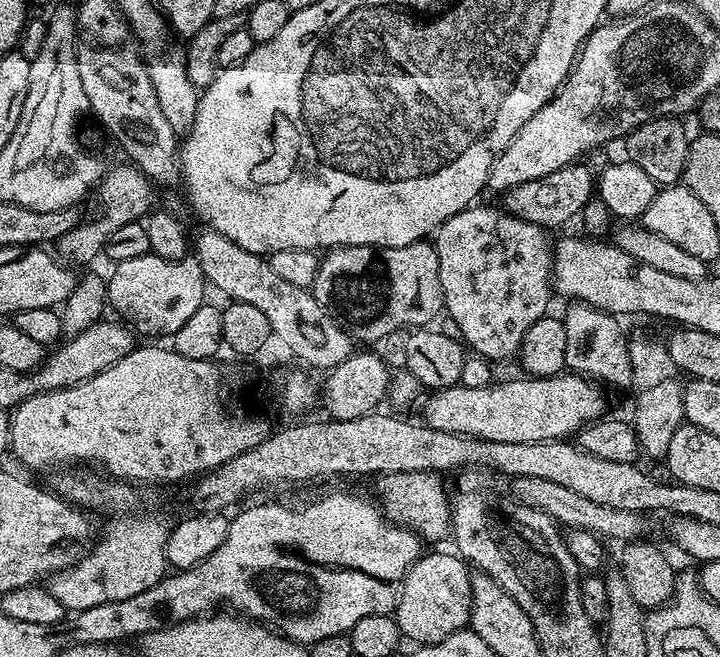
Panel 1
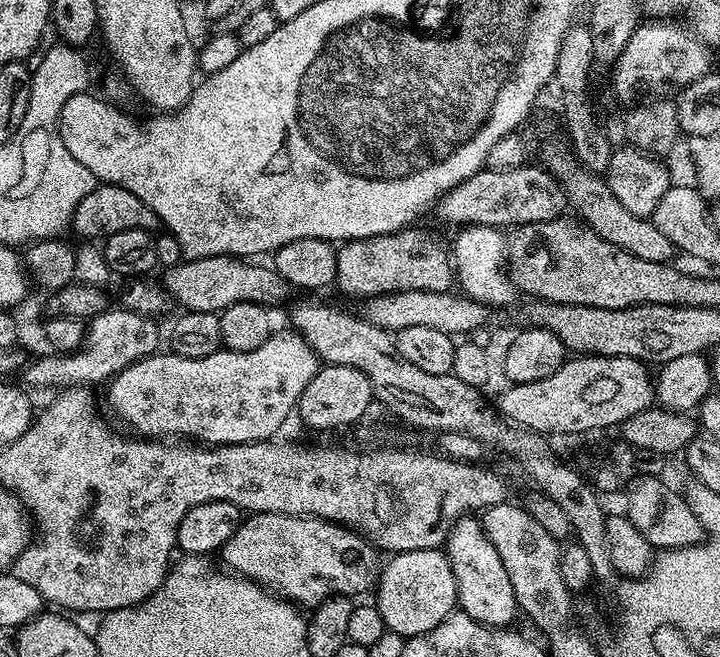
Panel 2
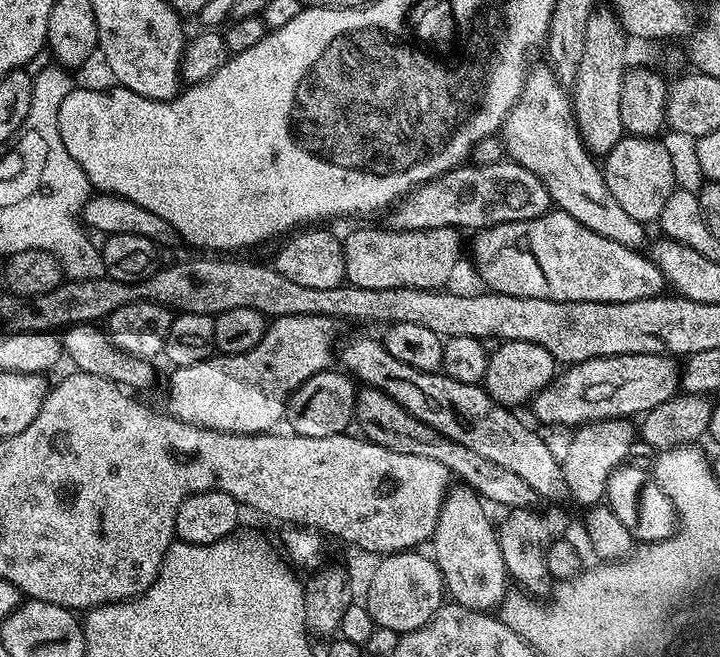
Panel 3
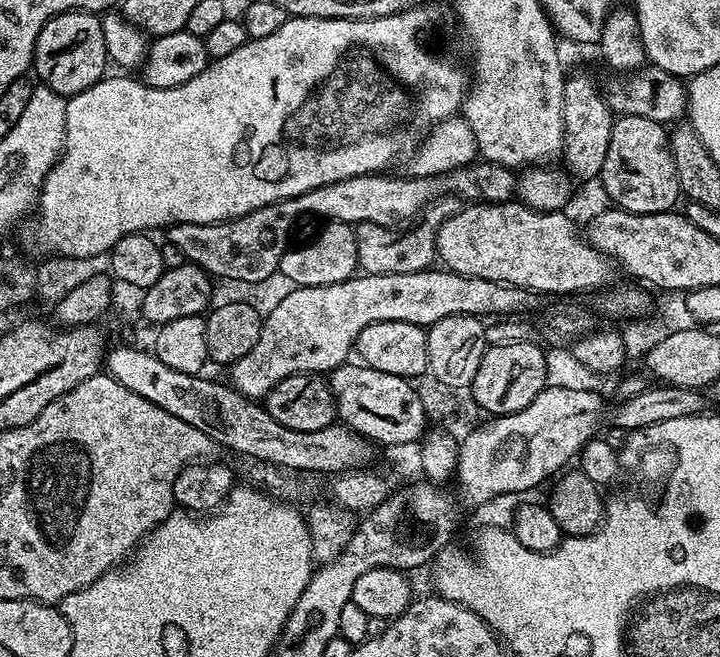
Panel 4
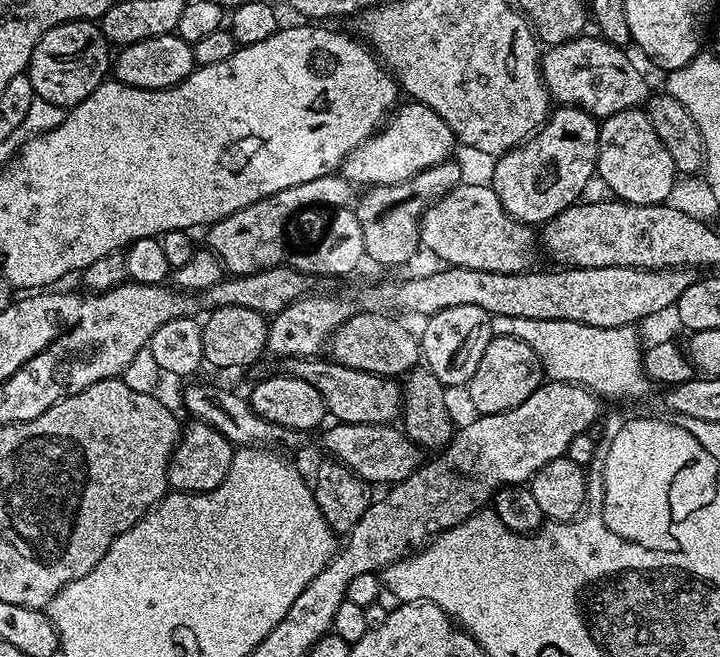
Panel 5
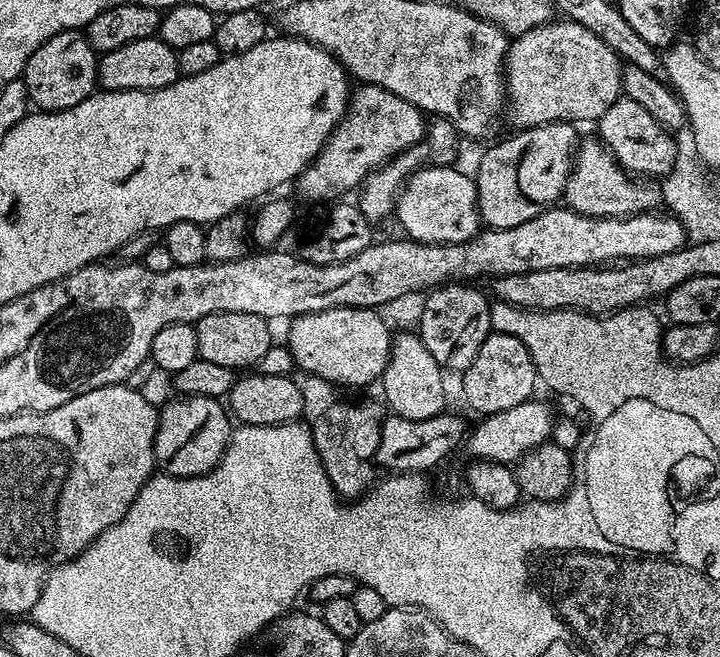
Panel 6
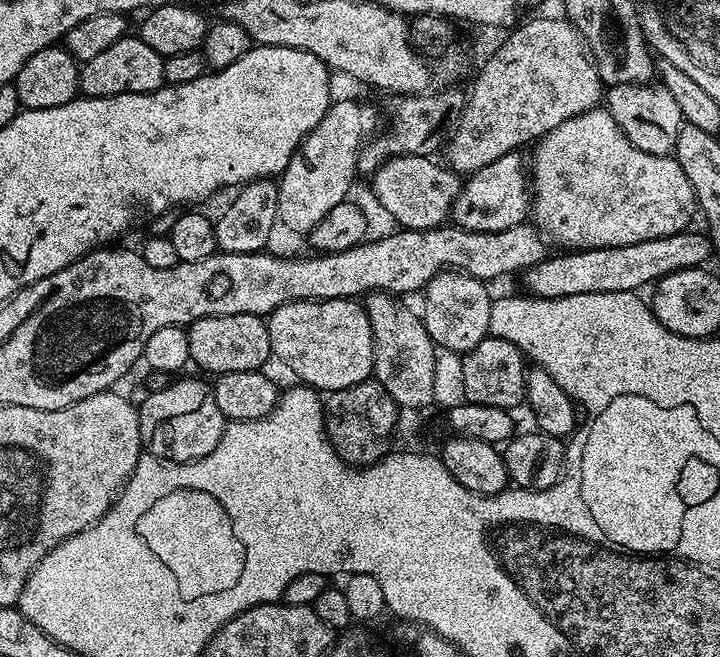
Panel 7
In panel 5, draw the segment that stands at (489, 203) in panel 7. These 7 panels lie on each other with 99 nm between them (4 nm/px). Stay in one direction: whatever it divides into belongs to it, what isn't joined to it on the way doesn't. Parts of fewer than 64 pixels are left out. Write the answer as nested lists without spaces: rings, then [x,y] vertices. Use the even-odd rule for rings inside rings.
[[[557,107],[535,134],[493,163],[496,165],[492,168],[490,186],[498,194],[498,202],[502,202],[506,214],[529,226],[543,226],[550,218],[554,218],[583,197],[580,195],[587,190],[592,176],[594,180],[597,175],[596,159],[599,149],[600,124],[597,117],[581,108]]]

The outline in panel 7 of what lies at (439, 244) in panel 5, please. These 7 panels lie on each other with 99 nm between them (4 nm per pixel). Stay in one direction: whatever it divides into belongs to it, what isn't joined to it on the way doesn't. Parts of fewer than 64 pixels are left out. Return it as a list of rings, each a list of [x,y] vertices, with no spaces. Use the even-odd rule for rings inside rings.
[[[395,156],[370,177],[372,192],[388,216],[397,220],[404,230],[428,231],[441,227],[449,219],[452,203],[460,193],[462,180],[457,173],[443,163],[435,164],[432,156]]]

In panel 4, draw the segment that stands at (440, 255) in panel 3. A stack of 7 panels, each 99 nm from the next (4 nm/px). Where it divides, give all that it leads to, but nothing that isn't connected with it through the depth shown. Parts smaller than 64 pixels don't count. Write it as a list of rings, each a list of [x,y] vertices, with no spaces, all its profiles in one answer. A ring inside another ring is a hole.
[[[449,194],[441,196],[435,204],[428,205],[423,215],[407,230],[396,231],[383,228],[377,224],[355,225],[359,267],[370,276],[377,276],[378,274],[414,274],[415,272],[428,271],[438,260],[436,235],[440,229],[440,224],[446,222],[455,212],[460,211],[461,207],[460,197]]]

